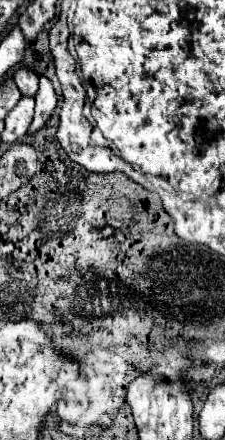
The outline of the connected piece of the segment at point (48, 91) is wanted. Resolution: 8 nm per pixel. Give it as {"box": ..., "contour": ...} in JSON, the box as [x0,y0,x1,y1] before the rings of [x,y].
{"box":[28,78,58,136],"contour":[[[40,78],[40,88],[38,88],[38,94],[36,94],[34,100],[36,100],[36,108],[34,108],[36,112],[34,112],[34,120],[30,124],[30,130],[28,130],[30,136],[34,132],[38,132],[40,128],[44,128],[44,124],[48,122],[50,114],[56,108],[56,102],[58,102],[56,94],[54,94],[54,88],[52,88],[48,78]]]}

